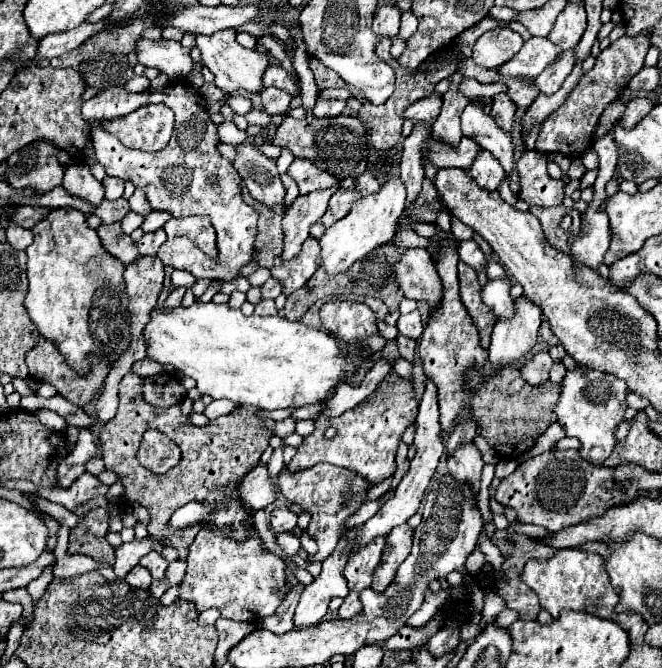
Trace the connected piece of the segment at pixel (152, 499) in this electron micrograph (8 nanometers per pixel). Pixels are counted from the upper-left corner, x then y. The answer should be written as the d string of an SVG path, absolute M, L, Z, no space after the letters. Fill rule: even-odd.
M133 372L123 376L119 382L119 410L111 422L101 426L97 440L101 446L101 456L105 462L105 468L115 472L119 482L123 484L123 502L129 500L135 504L141 504L149 510L151 520L149 522L149 536L163 542L163 546L171 546L179 552L179 560L187 558L189 544L193 542L193 536L207 526L217 526L219 530L225 530L227 536L241 542L247 536L247 526L253 524L253 512L245 506L241 506L233 494L233 490L239 486L243 476L251 472L257 464L265 448L269 446L271 432L265 432L261 428L259 416L253 412L255 408L235 408L231 414L225 414L217 420L211 420L211 424L199 428L189 422L187 416L183 416L181 406L173 408L153 408L145 404L141 398L141 378ZM145 430L159 430L167 432L167 436L181 448L181 460L175 468L163 476L157 476L137 462L136 453L139 449ZM189 502L203 502L203 504L217 504L217 512L213 518L209 518L203 524L197 524L187 530L171 530L167 526L167 520L171 514L189 504Z

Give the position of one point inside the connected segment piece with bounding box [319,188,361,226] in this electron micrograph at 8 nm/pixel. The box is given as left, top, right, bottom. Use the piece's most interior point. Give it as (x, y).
(341, 201)

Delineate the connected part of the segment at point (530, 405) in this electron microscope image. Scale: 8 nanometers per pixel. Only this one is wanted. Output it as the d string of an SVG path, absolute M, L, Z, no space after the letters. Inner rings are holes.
M501 368L501 376L489 376L471 390L471 408L479 424L479 434L489 442L499 458L515 460L523 452L531 450L547 426L557 420L553 408L559 396L559 388L561 386L553 382L531 386L521 378L517 368Z

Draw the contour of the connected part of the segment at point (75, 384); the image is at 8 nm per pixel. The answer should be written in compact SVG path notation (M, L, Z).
M39 340L39 344L35 344L33 350L27 352L27 366L29 366L29 376L31 380L35 382L47 382L47 384L53 384L57 388L57 392L73 402L75 406L85 406L89 404L97 392L103 388L103 380L107 378L109 374L109 364L105 358L99 358L99 356L91 356L91 374L87 376L79 376L77 372L73 372L73 368L69 368L65 364L65 358L61 356L61 352L57 352L57 346L53 342L47 342L47 340Z

